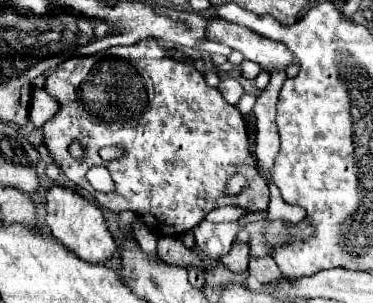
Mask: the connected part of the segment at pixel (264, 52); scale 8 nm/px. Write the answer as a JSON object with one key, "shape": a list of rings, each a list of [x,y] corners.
{"shape":[[[220,17],[208,19],[206,39],[224,43],[224,45],[244,53],[246,59],[260,63],[264,67],[264,71],[284,69],[294,61],[294,55],[290,53],[290,49],[286,49],[286,45],[266,39],[244,25],[238,25],[238,23],[220,19]]]}

